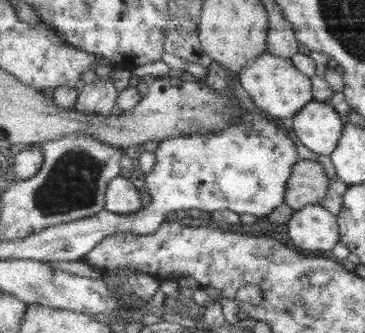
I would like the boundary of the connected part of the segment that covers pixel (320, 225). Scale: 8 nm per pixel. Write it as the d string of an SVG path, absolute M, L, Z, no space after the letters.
M311 204L296 210L287 226L292 243L309 253L332 251L340 242L338 216L322 204Z

